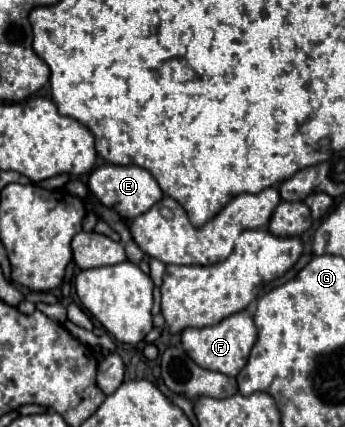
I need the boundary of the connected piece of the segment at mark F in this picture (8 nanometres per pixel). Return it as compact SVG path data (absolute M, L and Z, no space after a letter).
M242 310L238 314L232 314L224 318L216 326L206 326L206 328L186 328L182 332L182 348L186 354L202 368L222 372L226 376L236 376L248 362L248 354L256 342L256 326L252 316Z

